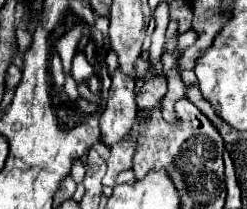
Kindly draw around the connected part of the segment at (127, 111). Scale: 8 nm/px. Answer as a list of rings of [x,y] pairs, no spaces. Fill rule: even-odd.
[[[112,73],[112,87],[106,111],[100,119],[100,133],[104,145],[110,149],[114,143],[130,137],[136,125],[136,101],[134,101],[134,79]]]

